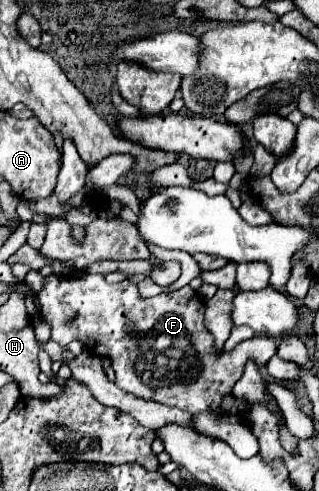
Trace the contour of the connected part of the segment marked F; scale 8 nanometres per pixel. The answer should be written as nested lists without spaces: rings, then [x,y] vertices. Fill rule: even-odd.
[[[87,274],[81,278],[53,278],[45,276],[43,288],[37,292],[37,300],[41,304],[41,316],[51,326],[51,340],[59,346],[67,346],[71,340],[79,340],[85,348],[95,356],[111,358],[115,364],[117,380],[115,384],[145,400],[155,400],[167,406],[177,406],[185,412],[213,412],[219,408],[221,398],[231,394],[231,386],[243,375],[248,360],[255,360],[257,366],[264,365],[275,352],[277,342],[269,336],[253,336],[237,344],[230,352],[215,354],[213,334],[204,324],[205,305],[191,286],[183,286],[169,294],[159,294],[153,298],[141,298],[137,294],[137,286],[129,280],[107,284],[101,274]],[[75,316],[73,324],[67,320]]]

